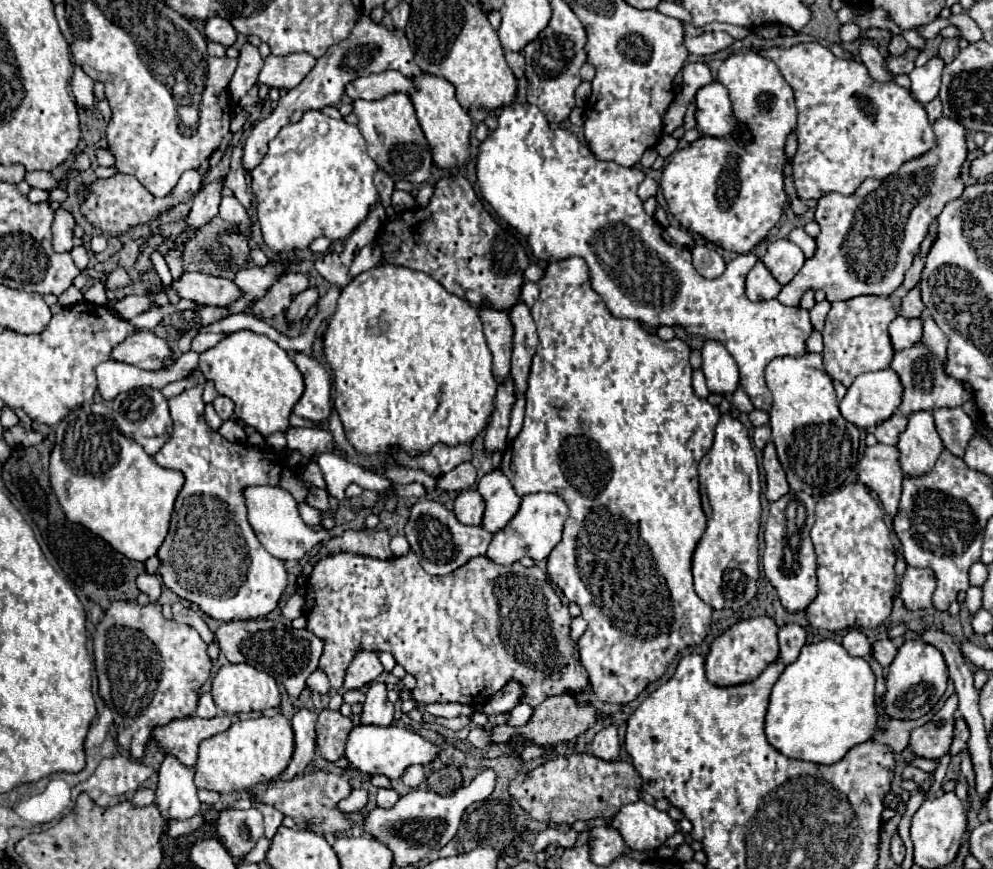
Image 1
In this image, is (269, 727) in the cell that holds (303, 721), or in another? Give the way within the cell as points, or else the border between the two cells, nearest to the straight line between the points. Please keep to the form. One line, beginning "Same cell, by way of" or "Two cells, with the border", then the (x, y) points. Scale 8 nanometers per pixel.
Two cells, with the border (277, 779), (288, 768), (294, 755), (295, 740), (291, 720)

